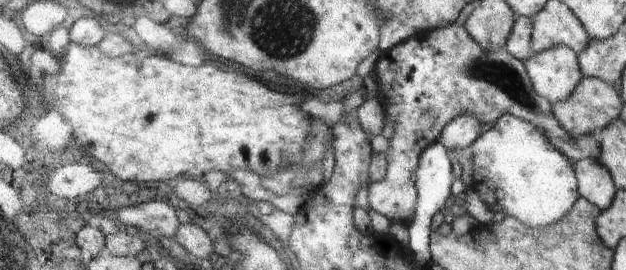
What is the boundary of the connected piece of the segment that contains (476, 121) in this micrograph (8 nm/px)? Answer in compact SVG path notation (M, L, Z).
M468 113L454 117L439 137L440 143L446 149L466 149L475 144L476 139L481 135L482 123L480 117L472 117Z

